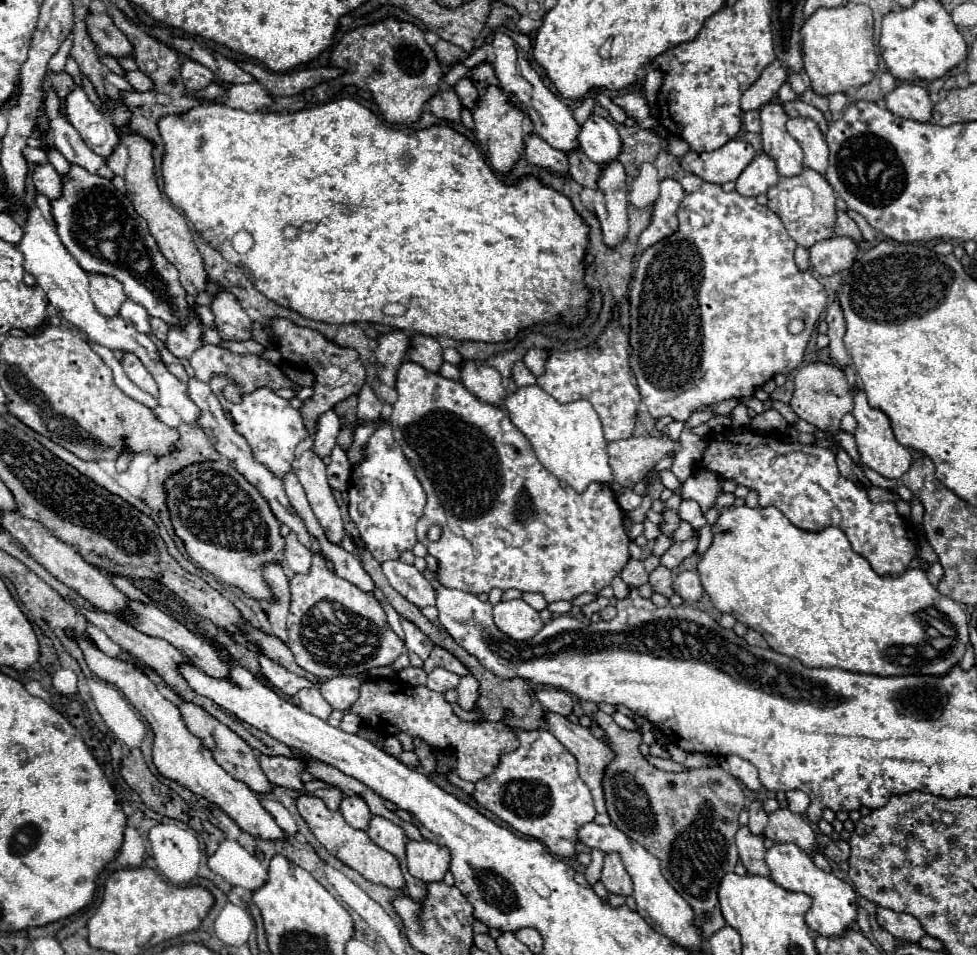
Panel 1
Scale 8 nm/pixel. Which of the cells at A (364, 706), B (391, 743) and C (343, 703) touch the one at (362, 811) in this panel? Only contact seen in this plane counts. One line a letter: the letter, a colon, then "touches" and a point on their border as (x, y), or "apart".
A: apart
B: apart
C: apart

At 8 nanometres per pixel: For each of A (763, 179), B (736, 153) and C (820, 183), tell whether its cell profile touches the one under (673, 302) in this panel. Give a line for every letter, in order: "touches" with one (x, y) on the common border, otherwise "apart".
A: touches (744, 195)
B: touches (712, 182)
C: touches (782, 224)

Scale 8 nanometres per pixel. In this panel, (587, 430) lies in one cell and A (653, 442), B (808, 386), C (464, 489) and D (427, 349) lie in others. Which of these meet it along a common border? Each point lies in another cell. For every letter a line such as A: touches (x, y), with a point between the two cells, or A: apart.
A: touches (609, 463)
B: apart
C: touches (531, 445)
D: apart

